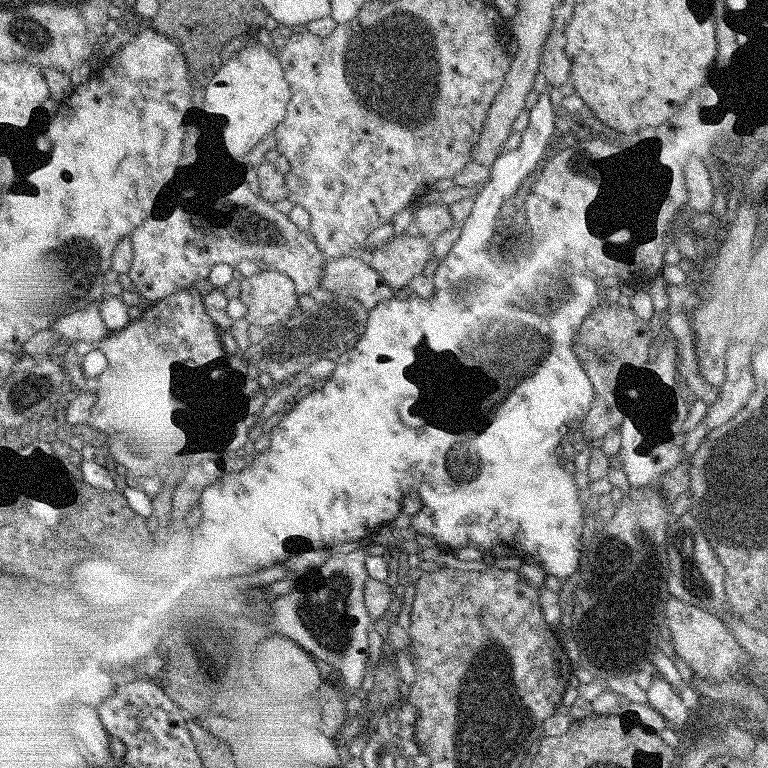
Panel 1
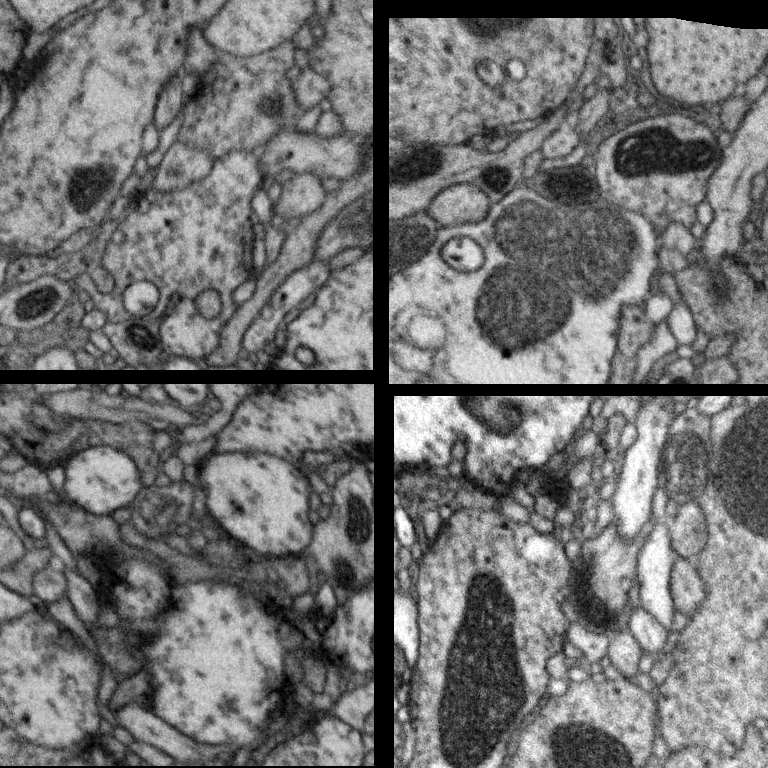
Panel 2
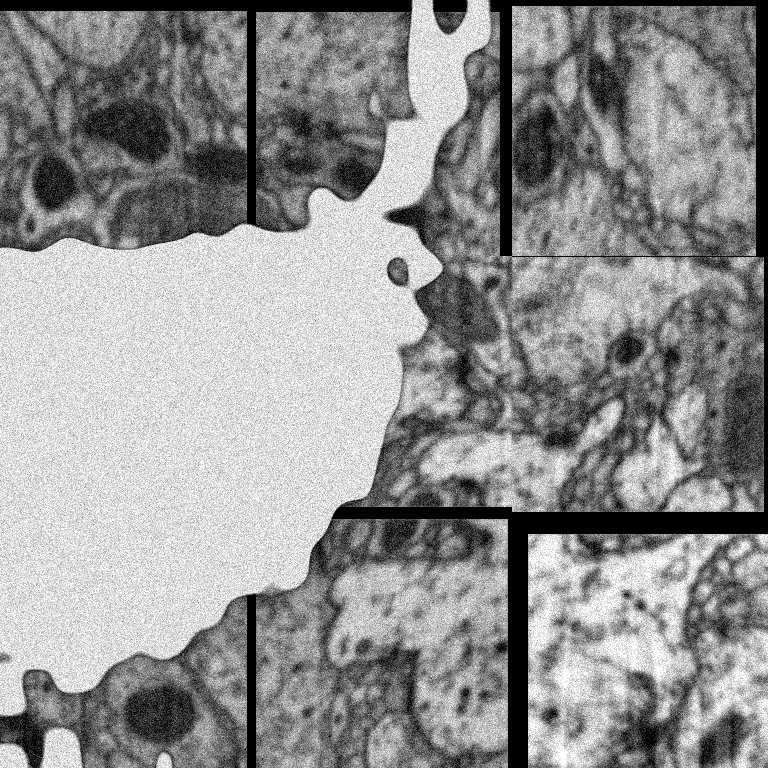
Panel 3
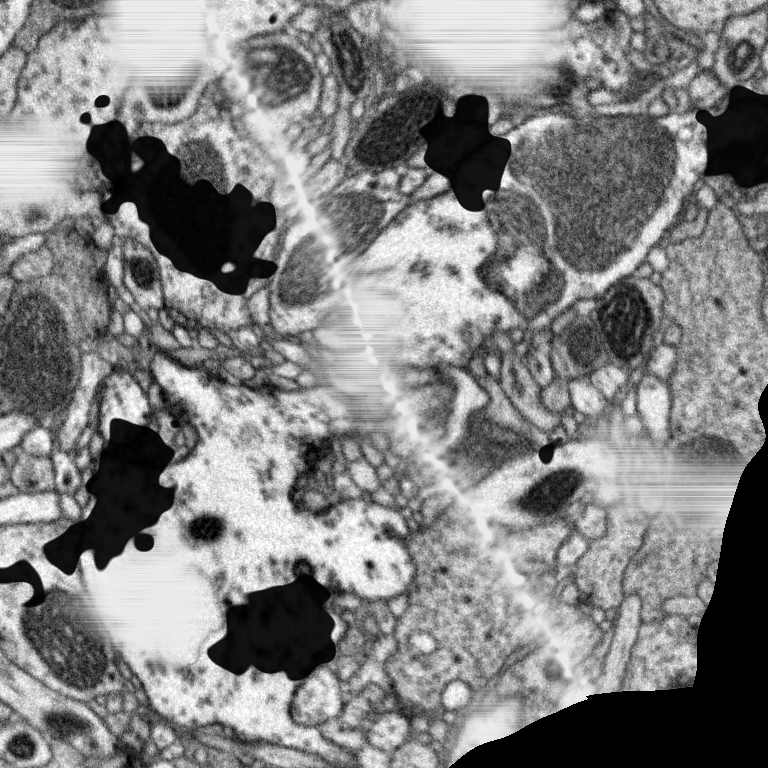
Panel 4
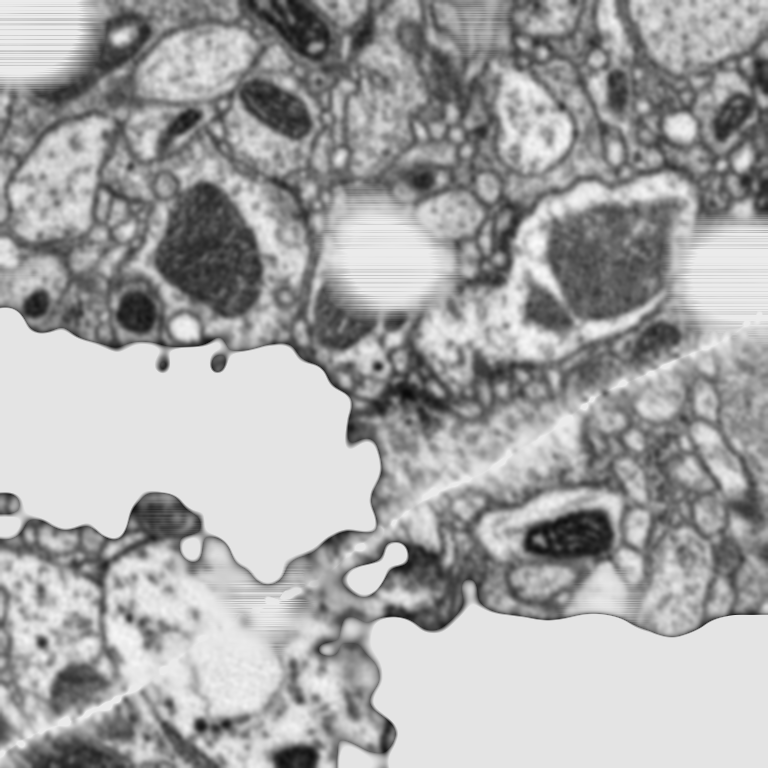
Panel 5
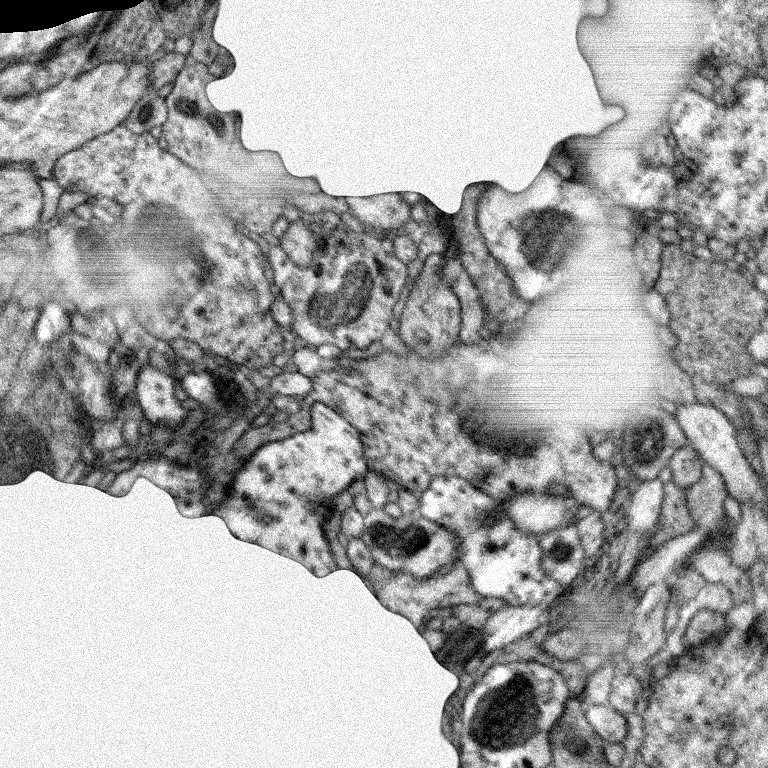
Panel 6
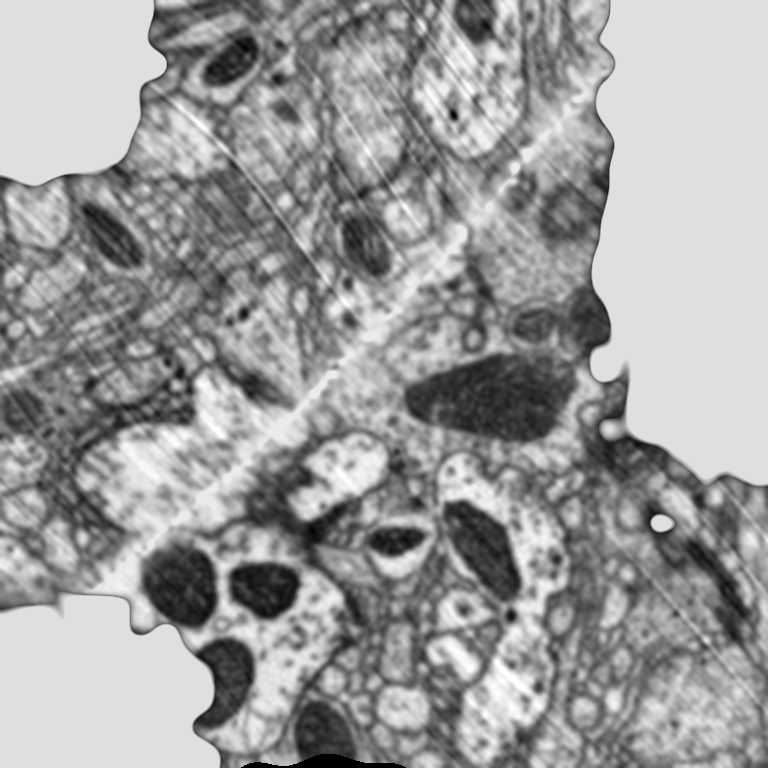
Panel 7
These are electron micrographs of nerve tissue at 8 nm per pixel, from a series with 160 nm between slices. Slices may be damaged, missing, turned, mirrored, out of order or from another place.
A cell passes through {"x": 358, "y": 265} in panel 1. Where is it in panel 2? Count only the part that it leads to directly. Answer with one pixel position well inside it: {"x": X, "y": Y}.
{"x": 331, "y": 157}

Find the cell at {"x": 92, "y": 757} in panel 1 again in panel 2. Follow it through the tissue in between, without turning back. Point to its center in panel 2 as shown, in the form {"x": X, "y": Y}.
{"x": 145, "y": 727}

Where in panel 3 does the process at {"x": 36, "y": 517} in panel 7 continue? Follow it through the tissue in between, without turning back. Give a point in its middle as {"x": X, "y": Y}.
{"x": 760, "y": 567}

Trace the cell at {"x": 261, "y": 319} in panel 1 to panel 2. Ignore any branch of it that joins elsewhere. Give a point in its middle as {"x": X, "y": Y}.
{"x": 302, "y": 195}

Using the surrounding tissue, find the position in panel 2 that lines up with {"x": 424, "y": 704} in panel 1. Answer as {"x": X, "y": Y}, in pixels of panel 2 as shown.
{"x": 421, "y": 672}

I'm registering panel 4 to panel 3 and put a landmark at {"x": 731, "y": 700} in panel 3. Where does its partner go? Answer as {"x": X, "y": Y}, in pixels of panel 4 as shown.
{"x": 62, "y": 608}

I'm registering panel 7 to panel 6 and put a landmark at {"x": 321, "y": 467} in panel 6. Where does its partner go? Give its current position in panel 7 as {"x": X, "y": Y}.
{"x": 340, "y": 487}

